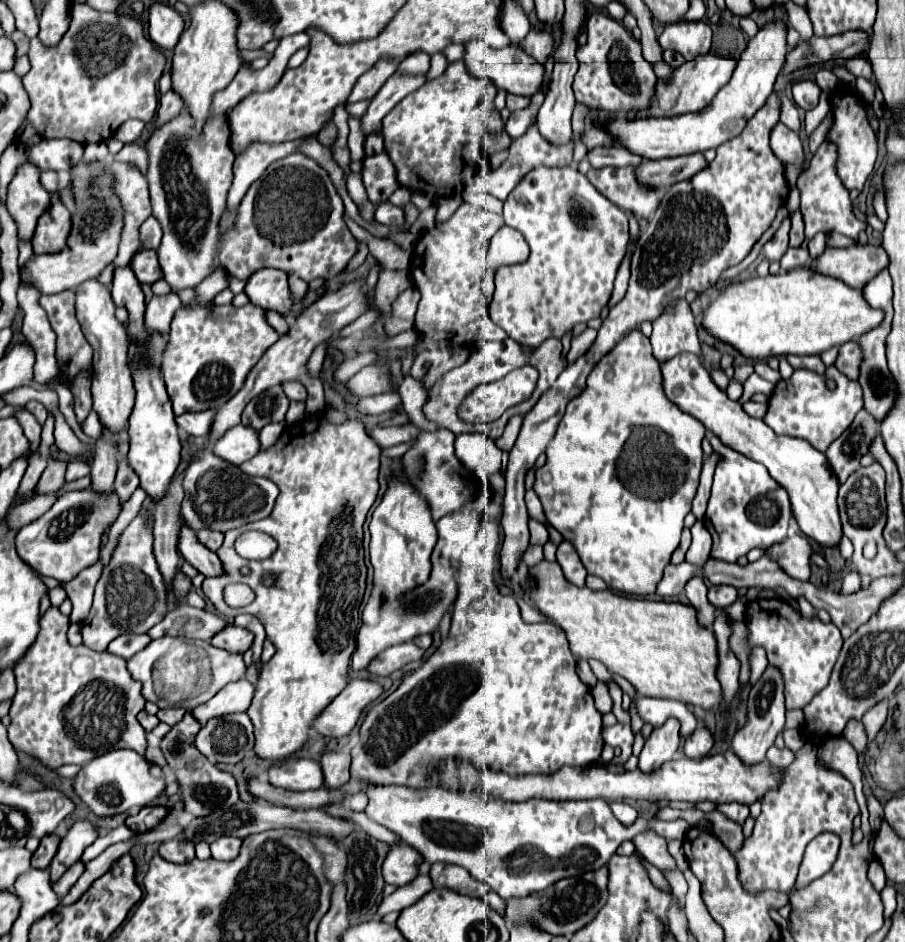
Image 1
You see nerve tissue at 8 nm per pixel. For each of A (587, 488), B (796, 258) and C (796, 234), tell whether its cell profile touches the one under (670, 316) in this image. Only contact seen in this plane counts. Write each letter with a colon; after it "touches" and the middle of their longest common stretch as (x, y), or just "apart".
A: touches (651, 350)
B: apart
C: apart

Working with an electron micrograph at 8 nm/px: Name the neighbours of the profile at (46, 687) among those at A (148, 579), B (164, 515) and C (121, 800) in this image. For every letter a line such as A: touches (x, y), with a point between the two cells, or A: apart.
A: touches (92, 649)
B: apart
C: touches (110, 750)

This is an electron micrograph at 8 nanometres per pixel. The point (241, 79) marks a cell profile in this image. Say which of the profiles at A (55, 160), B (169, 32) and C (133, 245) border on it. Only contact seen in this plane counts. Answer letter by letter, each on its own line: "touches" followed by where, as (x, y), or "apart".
A: apart
B: apart
C: touches (149, 195)

